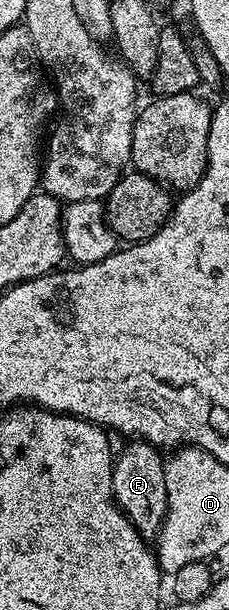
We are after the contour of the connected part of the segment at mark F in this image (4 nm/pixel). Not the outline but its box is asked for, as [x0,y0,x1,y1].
[112,438,166,542]

